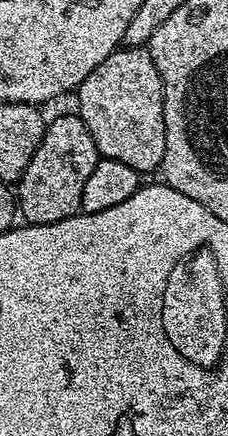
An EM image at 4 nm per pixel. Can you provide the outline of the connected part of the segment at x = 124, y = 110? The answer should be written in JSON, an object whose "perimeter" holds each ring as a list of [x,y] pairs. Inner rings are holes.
{"perimeter":[[[123,45],[114,50],[104,60],[100,60],[100,64],[92,68],[92,72],[88,72],[86,79],[78,85],[76,97],[78,97],[76,113],[84,120],[102,158],[120,160],[120,164],[128,164],[128,168],[139,172],[157,171],[161,167],[162,157],[166,151],[164,100],[160,72],[156,72],[156,64],[149,49]]]}

